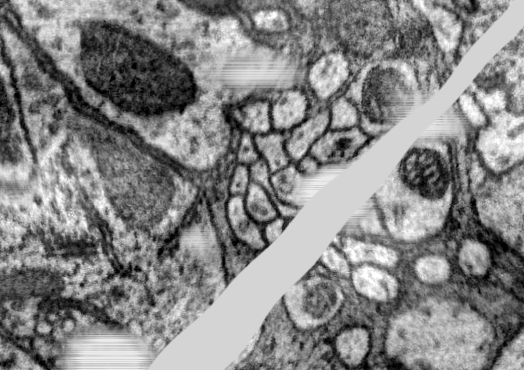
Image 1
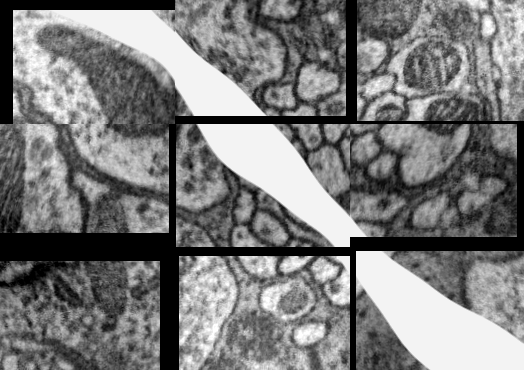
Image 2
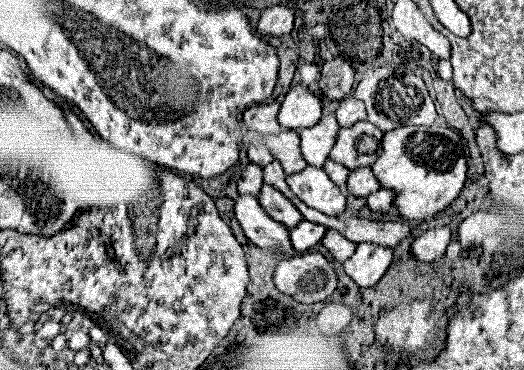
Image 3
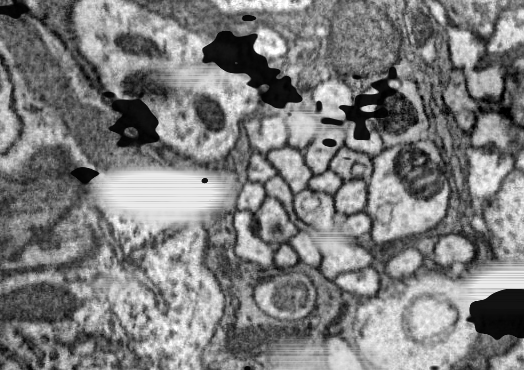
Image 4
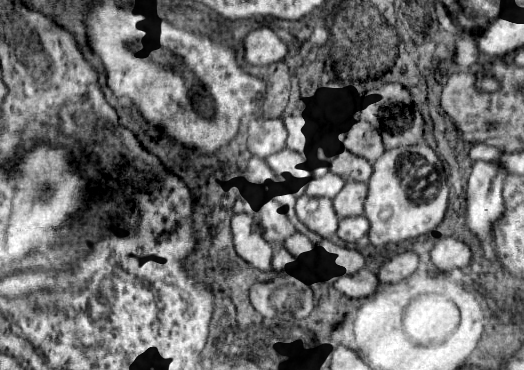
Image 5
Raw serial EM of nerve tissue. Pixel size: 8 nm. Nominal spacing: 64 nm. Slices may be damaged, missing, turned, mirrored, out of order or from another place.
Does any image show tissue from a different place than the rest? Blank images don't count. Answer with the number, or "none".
none

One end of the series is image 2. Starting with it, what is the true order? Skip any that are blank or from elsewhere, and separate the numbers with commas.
2, 3, 1, 4, 5

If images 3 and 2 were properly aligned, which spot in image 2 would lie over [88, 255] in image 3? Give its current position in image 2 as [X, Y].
[45, 292]

